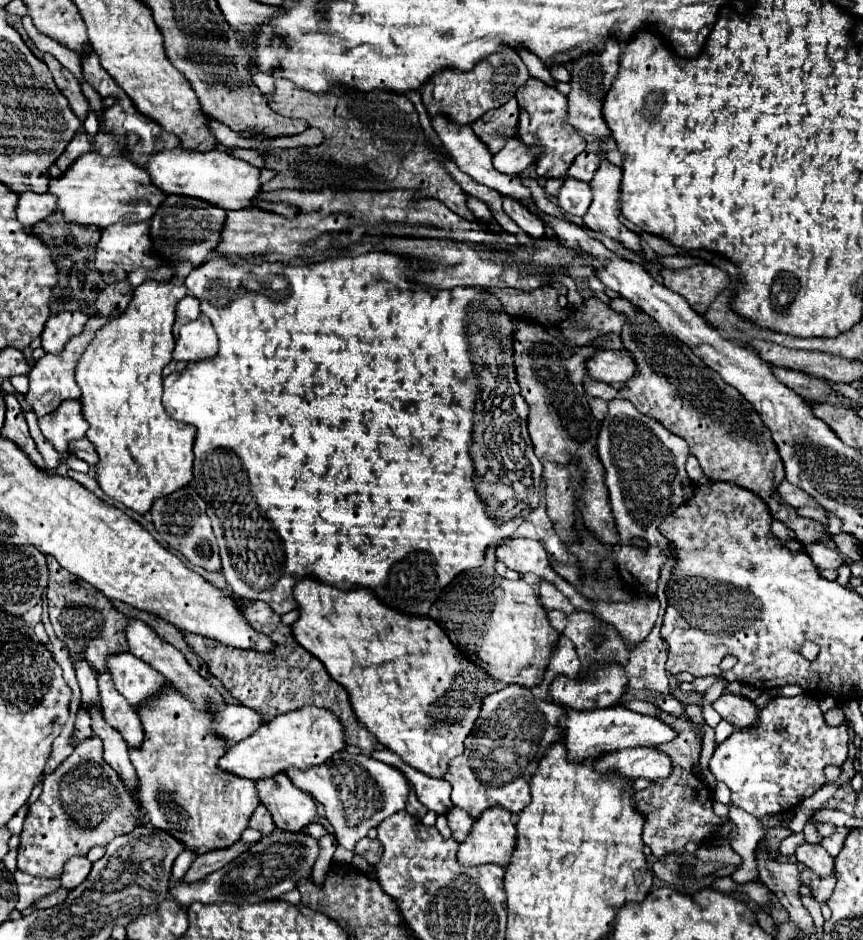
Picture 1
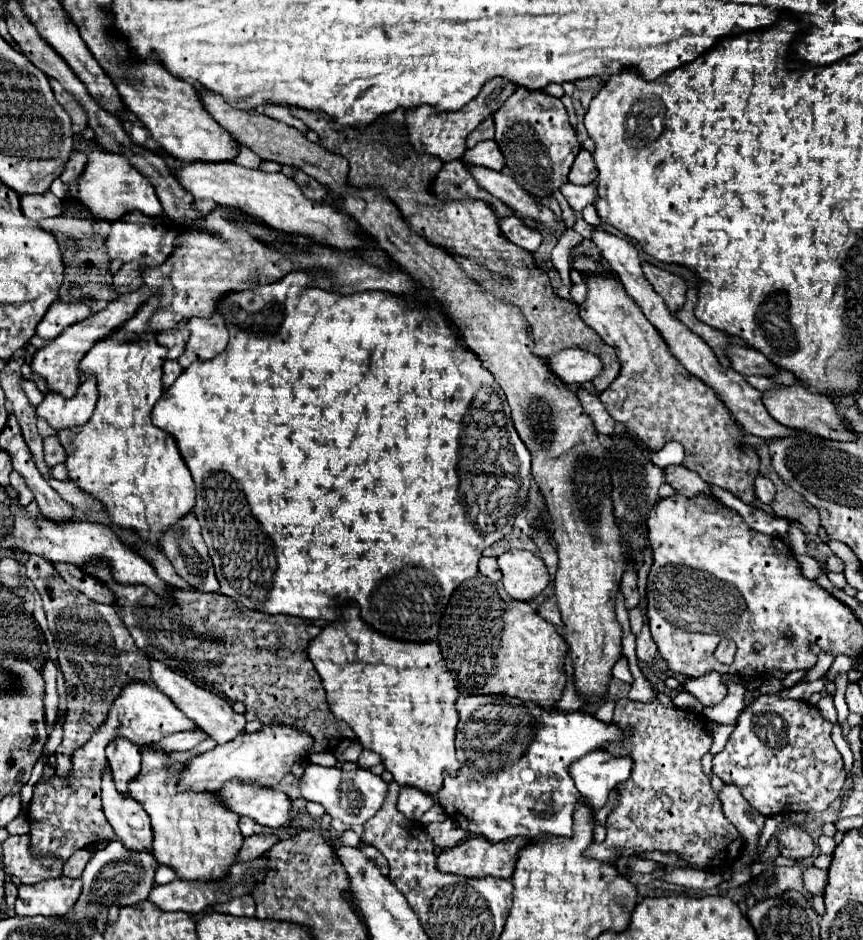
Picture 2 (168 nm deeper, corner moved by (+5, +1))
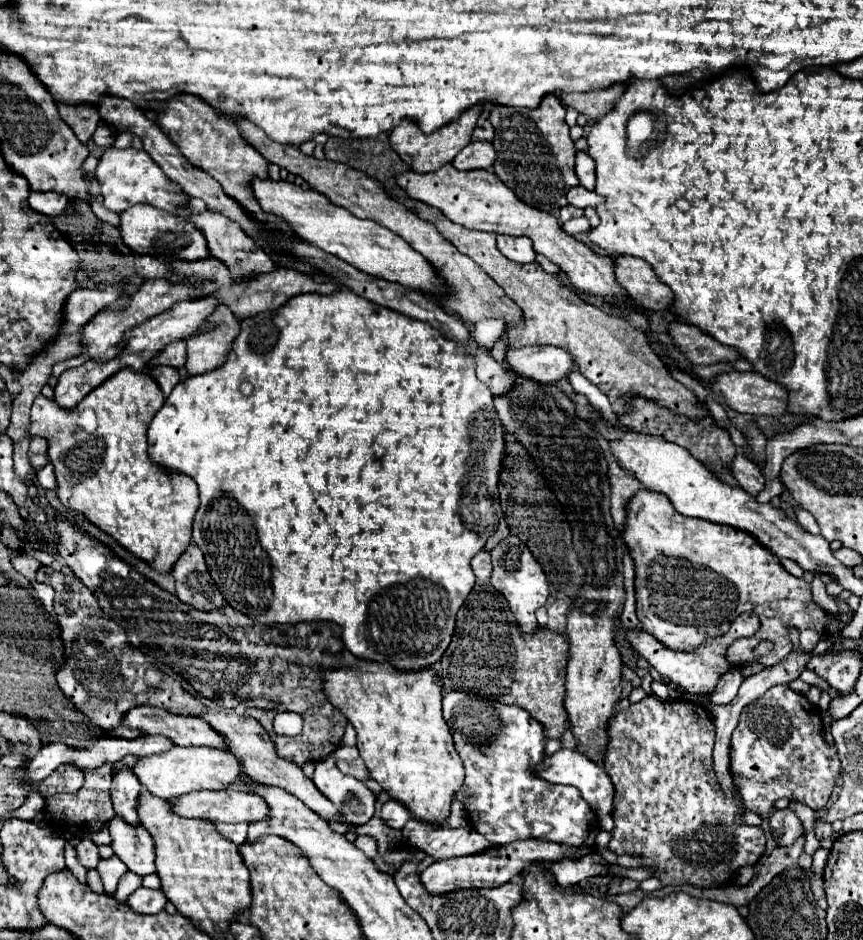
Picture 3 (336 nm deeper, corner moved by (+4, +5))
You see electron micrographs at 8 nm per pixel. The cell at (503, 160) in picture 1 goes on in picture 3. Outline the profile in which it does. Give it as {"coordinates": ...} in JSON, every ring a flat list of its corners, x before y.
{"coordinates":[[470,142,466,148,458,152,458,156,452,160,452,164,458,170,492,170,494,164,494,146,492,142]]}

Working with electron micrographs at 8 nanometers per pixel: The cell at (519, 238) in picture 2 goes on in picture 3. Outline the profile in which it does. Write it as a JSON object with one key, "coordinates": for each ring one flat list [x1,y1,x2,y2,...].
{"coordinates":[[498,234,498,250,514,260,514,262,532,262,536,258,532,240,526,236,506,236,506,234]]}

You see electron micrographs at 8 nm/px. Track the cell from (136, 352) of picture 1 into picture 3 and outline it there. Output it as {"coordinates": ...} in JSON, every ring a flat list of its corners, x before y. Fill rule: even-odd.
{"coordinates":[[148,366,142,370,122,368,98,388,94,388,76,410,64,410,54,402,39,394,32,406,30,434,50,440,50,460,54,464,54,474,58,480,58,496,70,510,82,512,98,528,116,538,134,556,150,562,158,572,170,572,172,564,178,560,180,552,192,540,192,520,198,510,198,488,188,474,168,472,154,464,148,454,146,430,150,416,162,406,164,394,158,382,152,378],[84,412,94,412,94,430,88,432,80,426]]}

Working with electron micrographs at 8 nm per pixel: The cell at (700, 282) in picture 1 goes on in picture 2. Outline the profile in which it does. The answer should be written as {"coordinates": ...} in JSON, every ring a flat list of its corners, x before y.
{"coordinates":[[643,262,641,268,645,272,645,278,653,286,653,290,665,300,667,308,671,312,677,312,685,302,685,282,683,282,683,278,679,278,679,276,675,276,675,274,663,270,663,268,657,268,649,262]]}

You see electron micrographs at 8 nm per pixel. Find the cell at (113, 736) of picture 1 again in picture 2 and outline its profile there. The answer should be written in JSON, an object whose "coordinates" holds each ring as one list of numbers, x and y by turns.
{"coordinates":[[111,770,103,774,103,812,113,826,113,832,125,848,131,852,141,852,141,850,151,850,153,844,153,832,151,832,151,822,145,810,141,808,139,802,135,802,131,796,123,796,115,790]]}

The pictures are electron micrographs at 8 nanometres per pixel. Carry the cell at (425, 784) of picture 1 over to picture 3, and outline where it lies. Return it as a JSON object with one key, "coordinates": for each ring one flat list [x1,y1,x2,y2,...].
{"coordinates":[[390,800,390,802,386,802,384,806,382,806,382,820,386,820,386,824,390,826,390,828,396,828,396,830,400,830,400,828,404,828,404,824,408,822,408,820,412,820,412,812,402,804,402,802,398,802,398,800]]}

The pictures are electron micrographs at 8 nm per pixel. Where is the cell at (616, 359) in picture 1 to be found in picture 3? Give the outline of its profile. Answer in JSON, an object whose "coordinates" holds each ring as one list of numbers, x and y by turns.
{"coordinates":[[528,346,528,348,508,348,506,360,514,372,530,376,532,380,554,384,574,370,574,358,556,346]]}

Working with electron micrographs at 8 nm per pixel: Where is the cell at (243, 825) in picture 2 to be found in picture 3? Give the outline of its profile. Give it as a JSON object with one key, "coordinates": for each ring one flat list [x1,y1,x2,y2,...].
{"coordinates":[[216,824,218,832,224,832,226,838,230,838,234,844,244,844,246,842,246,832,248,832,248,824]]}

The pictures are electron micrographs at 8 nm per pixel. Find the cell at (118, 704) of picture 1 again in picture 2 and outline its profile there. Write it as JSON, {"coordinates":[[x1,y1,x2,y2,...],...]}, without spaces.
{"coordinates":[[113,740,107,746,107,760,113,772,113,782,117,792,127,794,129,780,133,780,141,770,139,746,131,744,129,740]]}

